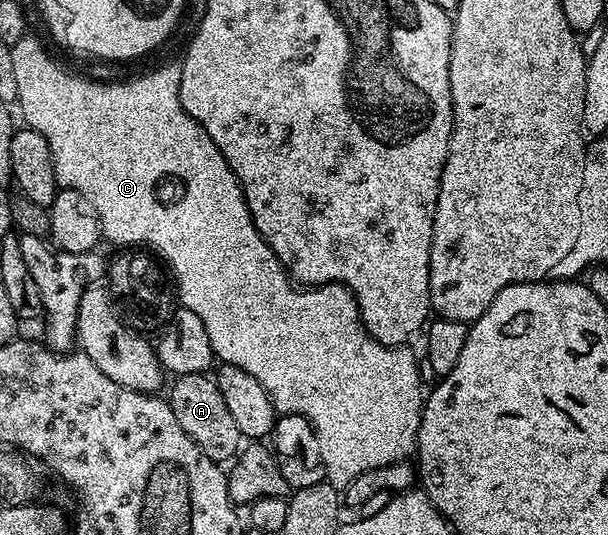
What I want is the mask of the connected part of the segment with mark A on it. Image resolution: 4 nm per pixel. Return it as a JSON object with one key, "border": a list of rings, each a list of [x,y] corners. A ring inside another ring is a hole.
{"border":[[[208,372],[183,373],[172,378],[173,386],[167,392],[167,400],[171,411],[175,411],[175,419],[179,419],[179,427],[191,435],[191,439],[211,460],[218,463],[228,462],[236,458],[243,445],[239,427],[230,414],[227,403],[219,391],[216,380]]]}

